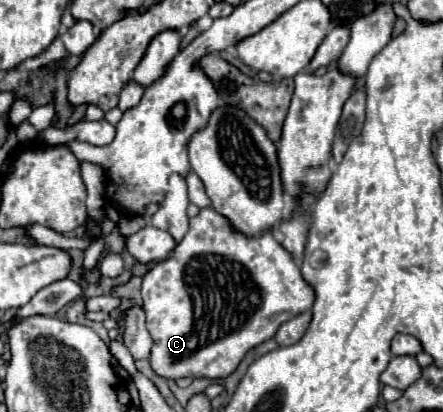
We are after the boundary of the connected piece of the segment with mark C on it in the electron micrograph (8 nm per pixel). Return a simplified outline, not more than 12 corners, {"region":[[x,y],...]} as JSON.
{"region":[[214,208],[142,278],[150,364],[226,378],[310,310],[272,232]]}

